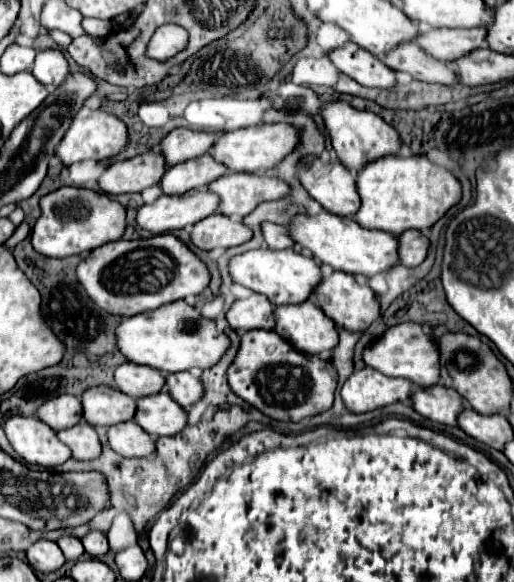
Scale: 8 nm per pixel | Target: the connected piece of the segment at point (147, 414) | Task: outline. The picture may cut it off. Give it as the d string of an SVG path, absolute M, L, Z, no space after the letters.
M161 389L155 395L137 399L133 421L139 423L153 439L157 439L163 435L179 433L187 423L187 417L183 413L185 409L171 399L167 389Z

